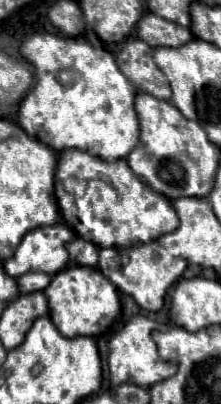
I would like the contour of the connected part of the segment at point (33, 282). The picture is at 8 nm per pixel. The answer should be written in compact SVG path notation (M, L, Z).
M28 272L24 276L20 276L18 280L18 290L20 294L28 294L28 292L36 292L36 290L44 290L50 282L50 276L44 272Z

